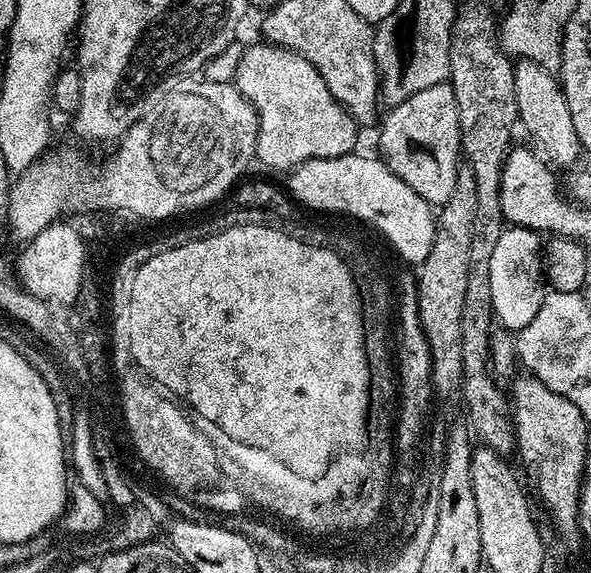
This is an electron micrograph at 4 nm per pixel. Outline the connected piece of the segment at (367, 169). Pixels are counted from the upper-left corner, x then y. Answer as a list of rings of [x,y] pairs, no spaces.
[[[361,152],[343,154],[337,158],[310,158],[300,166],[293,166],[287,175],[286,190],[299,205],[309,206],[312,210],[333,210],[336,214],[349,214],[352,218],[361,218],[369,222],[402,257],[408,262],[419,264],[430,256],[430,248],[436,235],[436,219],[433,207],[410,188],[379,157],[367,158]]]

